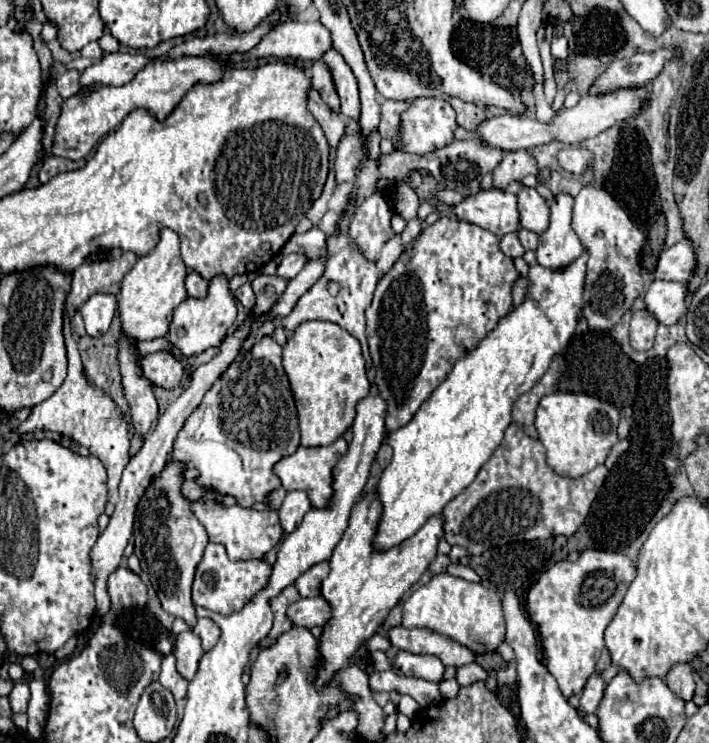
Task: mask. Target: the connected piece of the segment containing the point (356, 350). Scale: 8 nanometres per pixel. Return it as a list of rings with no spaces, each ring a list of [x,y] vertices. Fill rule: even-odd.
[[[312,321],[302,323],[292,331],[284,345],[282,365],[290,379],[294,393],[302,445],[320,447],[334,443],[352,427],[356,403],[368,395],[370,383],[366,379],[366,359],[360,341],[336,323]]]

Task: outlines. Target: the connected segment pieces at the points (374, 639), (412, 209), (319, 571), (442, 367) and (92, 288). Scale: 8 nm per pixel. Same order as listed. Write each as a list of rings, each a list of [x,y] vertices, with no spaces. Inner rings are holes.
[[[372,635],[368,641],[366,641],[366,647],[370,649],[370,651],[376,651],[376,649],[380,649],[380,651],[386,651],[388,647],[390,647],[390,641],[384,637],[384,635]]]
[[[402,183],[400,187],[396,187],[394,201],[396,201],[396,213],[398,213],[402,219],[410,221],[410,219],[416,217],[416,211],[418,211],[420,201],[418,201],[418,197],[416,197],[416,193],[414,193],[412,187],[408,187],[406,183]]]
[[[328,561],[318,563],[316,567],[310,567],[300,579],[296,579],[296,589],[302,597],[318,597],[320,595],[320,583],[328,577]]]
[[[486,189],[468,195],[462,203],[454,205],[452,211],[462,221],[440,217],[434,225],[420,233],[412,241],[410,249],[404,251],[394,267],[380,279],[366,315],[366,331],[370,355],[376,369],[376,385],[384,399],[390,399],[386,417],[388,433],[412,421],[420,405],[428,401],[432,391],[448,377],[448,371],[452,371],[454,363],[468,351],[476,349],[478,343],[492,329],[496,329],[500,319],[508,315],[512,305],[512,283],[516,281],[518,271],[512,259],[500,251],[498,237],[520,229],[518,197],[500,189]]]
[[[114,249],[94,263],[82,263],[72,273],[72,289],[66,297],[66,305],[80,309],[94,293],[112,293],[120,291],[124,275],[134,267],[138,257],[134,253],[124,253]]]

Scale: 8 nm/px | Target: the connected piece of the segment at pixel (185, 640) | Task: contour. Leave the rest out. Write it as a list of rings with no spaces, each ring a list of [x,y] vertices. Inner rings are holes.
[[[184,631],[178,635],[176,639],[176,645],[174,645],[174,655],[178,659],[178,673],[186,679],[186,681],[192,681],[196,677],[196,671],[198,671],[198,663],[200,663],[200,657],[204,655],[202,647],[200,647],[200,639],[198,635],[194,635],[192,631]]]

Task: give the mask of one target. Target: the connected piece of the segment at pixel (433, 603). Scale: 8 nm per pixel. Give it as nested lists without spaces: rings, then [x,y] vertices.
[[[448,573],[430,577],[426,585],[414,591],[402,605],[402,627],[406,629],[428,629],[440,633],[476,655],[494,653],[500,643],[504,643],[504,615],[500,607],[500,595],[482,587],[480,583],[470,583]]]

